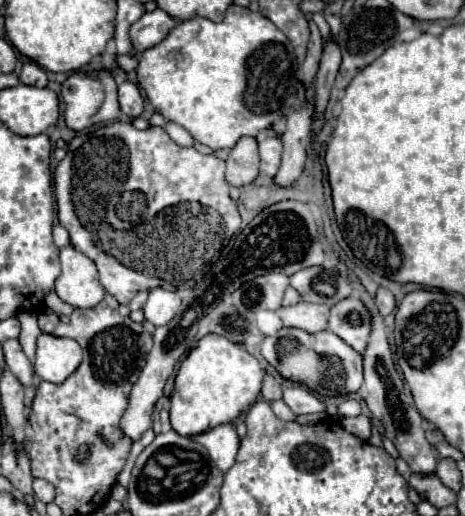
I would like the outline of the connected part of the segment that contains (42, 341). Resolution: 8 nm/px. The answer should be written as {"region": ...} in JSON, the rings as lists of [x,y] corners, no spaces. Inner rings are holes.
{"region":[[[40,334],[36,346],[34,370],[42,380],[64,382],[82,362],[82,348],[74,338]]]}

